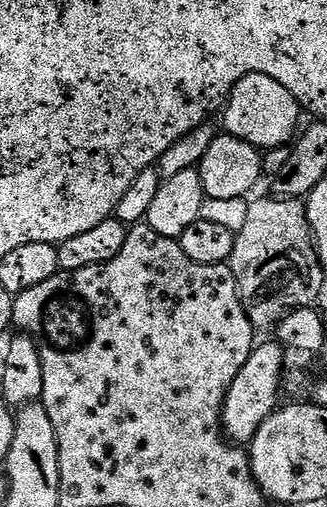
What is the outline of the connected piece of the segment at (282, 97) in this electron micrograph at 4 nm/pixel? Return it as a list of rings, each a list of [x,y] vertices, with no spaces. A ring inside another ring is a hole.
[[[261,73],[246,75],[234,86],[226,98],[223,113],[224,133],[242,139],[261,151],[287,146],[297,136],[296,124],[302,118],[300,104],[294,95],[290,95],[290,91],[286,91],[278,79],[270,79],[270,75]]]

